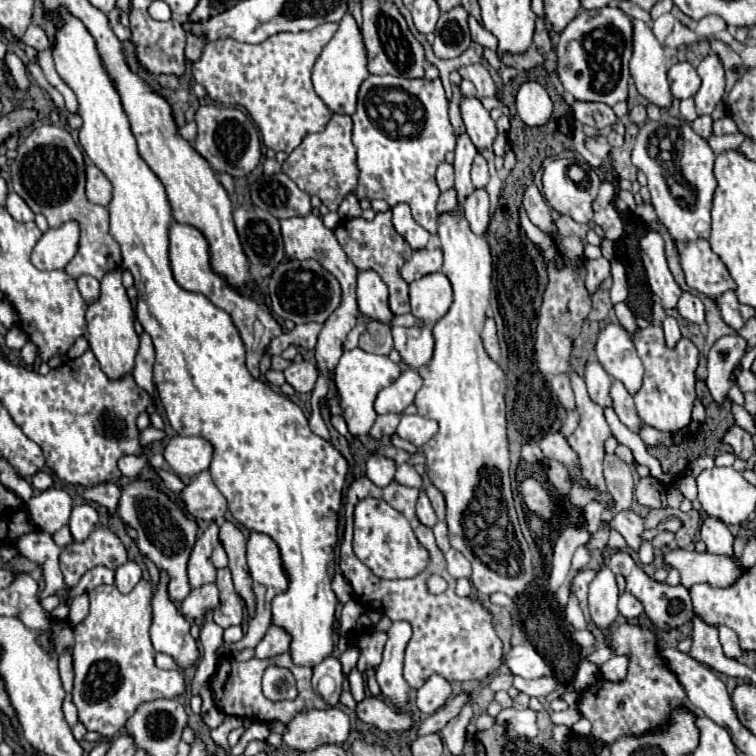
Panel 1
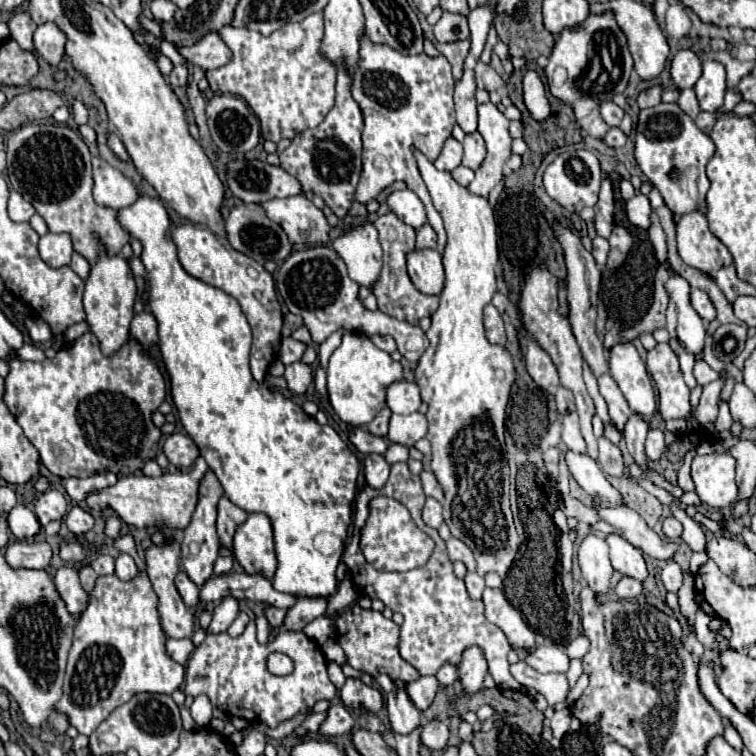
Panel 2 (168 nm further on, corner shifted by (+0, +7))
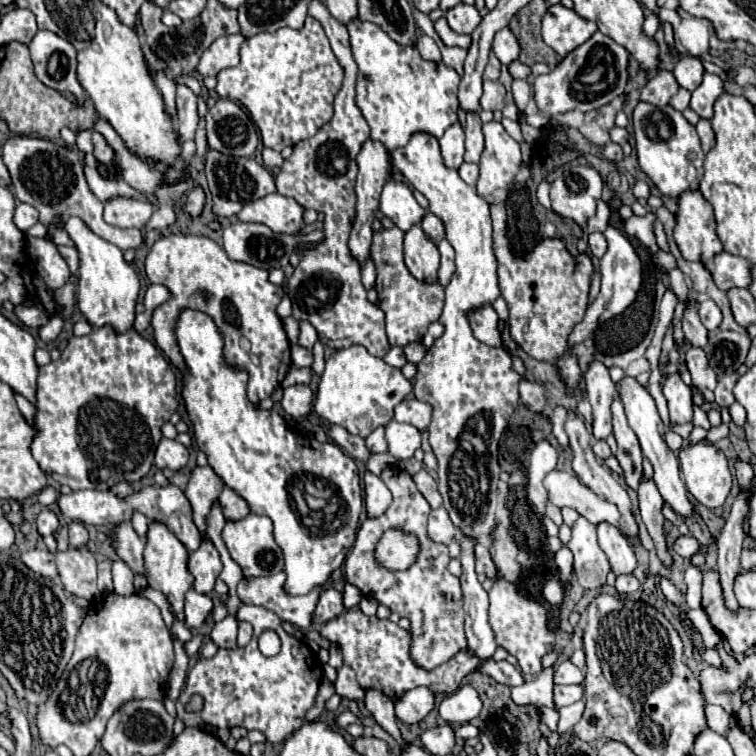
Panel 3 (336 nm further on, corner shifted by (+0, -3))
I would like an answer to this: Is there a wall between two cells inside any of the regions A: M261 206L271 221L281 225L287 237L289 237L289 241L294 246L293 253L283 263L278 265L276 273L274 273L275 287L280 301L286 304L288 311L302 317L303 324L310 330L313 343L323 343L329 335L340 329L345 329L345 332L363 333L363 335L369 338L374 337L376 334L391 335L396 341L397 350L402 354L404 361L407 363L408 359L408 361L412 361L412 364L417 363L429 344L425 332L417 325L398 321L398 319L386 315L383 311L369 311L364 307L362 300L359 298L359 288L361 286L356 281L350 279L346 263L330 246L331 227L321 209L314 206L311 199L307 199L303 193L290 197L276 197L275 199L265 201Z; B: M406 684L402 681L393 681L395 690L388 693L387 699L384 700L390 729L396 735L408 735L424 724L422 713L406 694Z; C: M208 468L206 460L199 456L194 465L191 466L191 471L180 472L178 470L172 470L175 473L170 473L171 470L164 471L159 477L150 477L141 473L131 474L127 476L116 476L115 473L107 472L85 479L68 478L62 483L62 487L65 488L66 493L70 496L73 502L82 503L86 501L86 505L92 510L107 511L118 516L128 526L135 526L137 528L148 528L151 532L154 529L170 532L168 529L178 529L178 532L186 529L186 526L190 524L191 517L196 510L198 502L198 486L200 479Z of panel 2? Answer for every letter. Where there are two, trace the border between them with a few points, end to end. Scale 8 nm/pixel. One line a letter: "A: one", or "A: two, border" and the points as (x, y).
A: two, border (329, 244), (317, 243), (294, 247)
B: one
C: two, border (120, 477), (110, 486), (103, 486), (92, 490), (85, 497), (85, 500)

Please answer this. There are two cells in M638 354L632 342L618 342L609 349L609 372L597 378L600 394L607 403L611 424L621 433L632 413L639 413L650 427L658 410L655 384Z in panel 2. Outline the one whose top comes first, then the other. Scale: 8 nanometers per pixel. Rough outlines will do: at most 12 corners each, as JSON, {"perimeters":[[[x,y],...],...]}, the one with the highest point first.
{"perimeters":[[[632,342],[609,349],[609,374],[651,426],[657,392]],[[609,372],[597,382],[611,424],[622,433],[632,414]]]}

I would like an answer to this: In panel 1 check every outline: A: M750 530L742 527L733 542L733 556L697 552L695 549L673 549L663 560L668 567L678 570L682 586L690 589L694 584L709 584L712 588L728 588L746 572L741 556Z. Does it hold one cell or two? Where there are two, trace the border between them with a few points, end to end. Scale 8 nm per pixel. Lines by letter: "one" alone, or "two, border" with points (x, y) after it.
A: one

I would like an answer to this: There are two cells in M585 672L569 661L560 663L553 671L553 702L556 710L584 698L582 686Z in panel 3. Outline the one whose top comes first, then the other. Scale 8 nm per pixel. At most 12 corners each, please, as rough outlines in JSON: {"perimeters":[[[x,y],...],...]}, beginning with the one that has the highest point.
{"perimeters":[[[570,660],[553,671],[553,684],[582,685],[584,669]],[[553,684],[556,710],[584,698],[581,684]]]}

